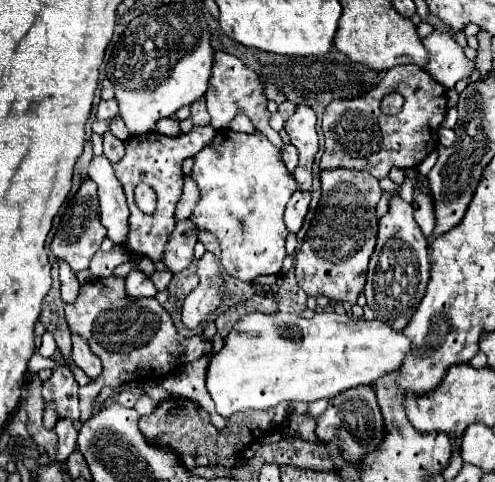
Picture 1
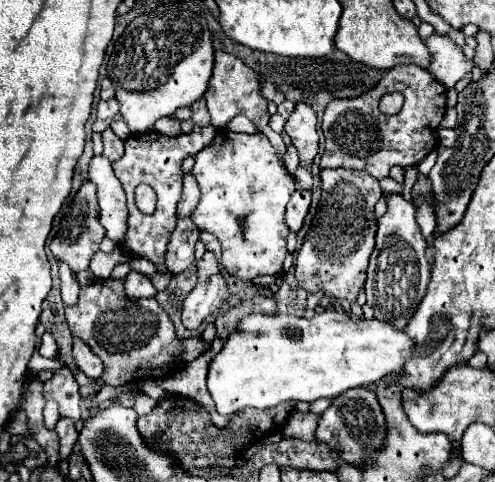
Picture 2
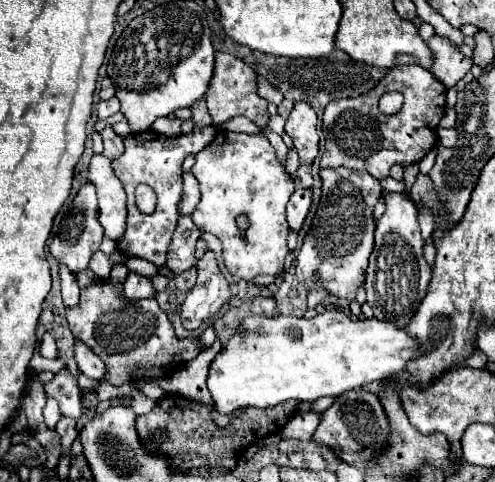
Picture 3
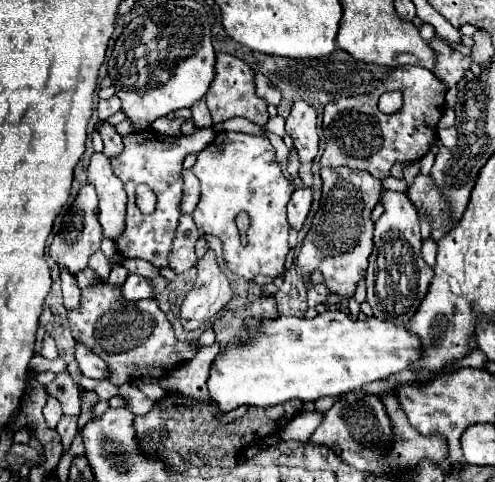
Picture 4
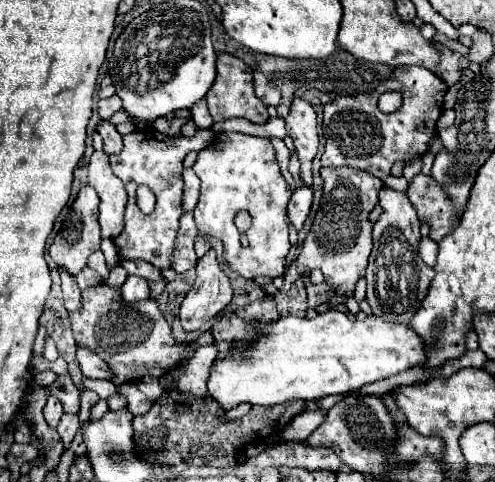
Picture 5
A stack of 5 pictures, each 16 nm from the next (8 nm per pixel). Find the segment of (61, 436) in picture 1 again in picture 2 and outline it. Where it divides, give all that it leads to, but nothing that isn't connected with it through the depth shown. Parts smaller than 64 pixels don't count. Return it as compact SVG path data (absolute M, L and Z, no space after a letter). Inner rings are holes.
M60 418L56 428L54 428L60 436L60 460L70 456L72 452L72 446L78 438L78 430L76 430L76 422L72 418Z

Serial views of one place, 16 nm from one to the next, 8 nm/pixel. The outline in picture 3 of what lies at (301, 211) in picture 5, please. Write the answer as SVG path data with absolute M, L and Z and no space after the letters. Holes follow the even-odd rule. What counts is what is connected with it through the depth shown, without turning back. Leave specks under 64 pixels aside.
M298 188L290 202L288 202L288 212L286 212L286 218L288 218L288 226L292 230L300 230L302 228L302 222L310 210L310 204L312 204L312 190L308 188Z

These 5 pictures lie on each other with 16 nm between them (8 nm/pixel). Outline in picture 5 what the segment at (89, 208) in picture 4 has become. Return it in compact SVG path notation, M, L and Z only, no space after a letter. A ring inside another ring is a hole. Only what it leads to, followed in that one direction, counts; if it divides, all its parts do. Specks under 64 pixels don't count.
M84 186L78 192L72 208L66 212L66 216L62 220L62 228L56 234L56 238L54 238L54 242L52 242L48 252L50 252L50 258L60 268L64 268L68 274L76 276L86 266L88 256L92 252L100 250L100 240L102 238L100 238L100 224L98 224L98 196L96 196L96 192L90 186Z

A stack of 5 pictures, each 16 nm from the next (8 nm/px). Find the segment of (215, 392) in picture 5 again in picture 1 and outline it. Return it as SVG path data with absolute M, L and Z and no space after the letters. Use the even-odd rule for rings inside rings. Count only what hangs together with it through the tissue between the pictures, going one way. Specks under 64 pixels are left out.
M322 312L306 320L296 314L246 314L226 338L224 348L212 356L206 372L206 388L216 402L220 416L232 416L246 408L268 410L280 402L314 402L320 398L332 398L340 392L364 384L376 382L388 372L398 372L404 358L412 352L412 342L404 332L394 330L380 320L354 320L348 314Z

